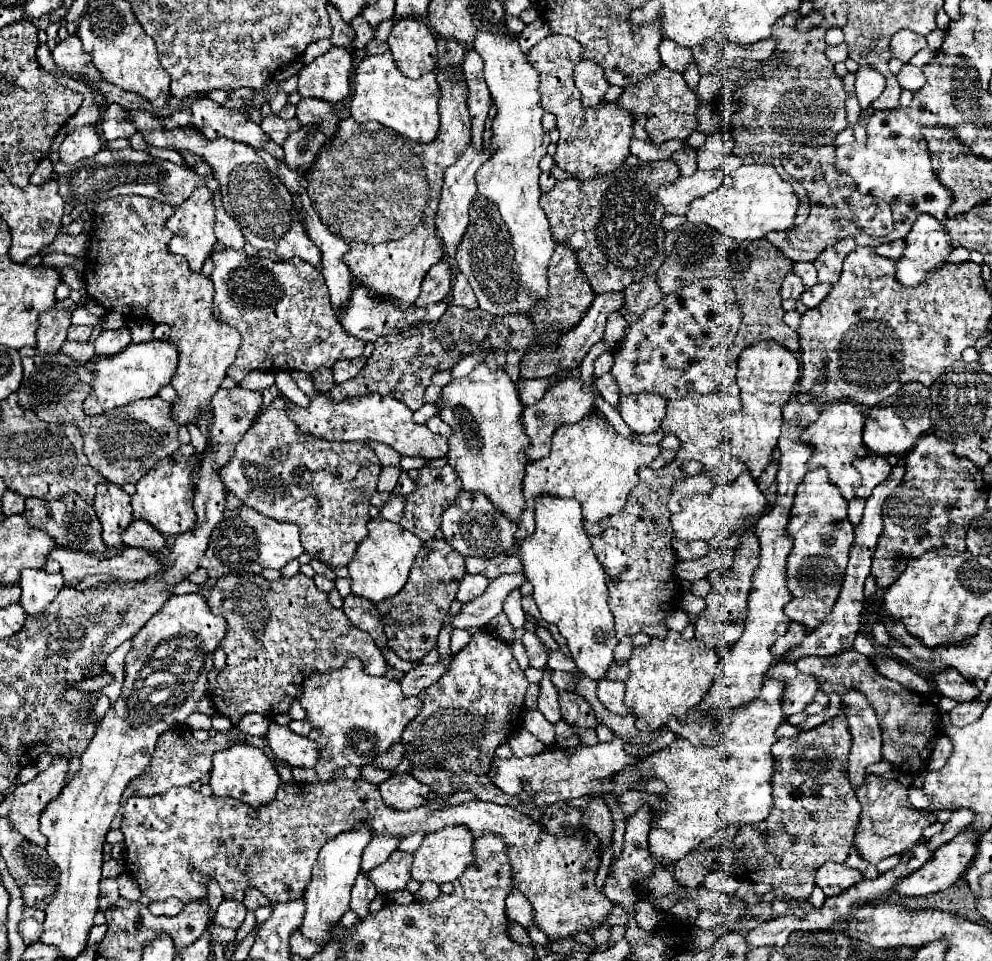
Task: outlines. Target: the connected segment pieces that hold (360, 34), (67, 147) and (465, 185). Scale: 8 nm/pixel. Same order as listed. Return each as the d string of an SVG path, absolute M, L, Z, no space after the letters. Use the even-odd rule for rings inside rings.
M356 17L356 19L352 21L352 27L354 27L354 31L356 31L354 47L356 47L356 49L364 49L366 43L374 39L374 29L368 25L368 21L364 23L362 17Z
M80 127L66 135L58 153L62 163L74 165L80 159L94 157L100 149L102 149L102 143L100 143L100 133L96 131L96 127Z
M468 145L462 153L462 157L446 169L444 173L444 187L442 187L442 197L440 197L440 205L438 205L438 213L436 213L436 235L440 237L442 241L442 251L444 251L444 257L446 259L454 259L456 257L456 251L458 251L458 245L462 241L462 235L468 227L468 207L470 207L470 201L472 197L476 195L476 181L474 181L474 173L476 169L488 161L488 153L476 153L472 149L472 145Z

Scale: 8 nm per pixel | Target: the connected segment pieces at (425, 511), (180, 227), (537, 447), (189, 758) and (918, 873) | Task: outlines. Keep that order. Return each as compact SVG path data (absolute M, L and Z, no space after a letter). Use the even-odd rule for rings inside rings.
M424 467L420 469L420 479L418 479L418 489L416 493L406 497L406 513L400 521L400 525L412 533L416 533L420 539L428 541L436 535L436 531L440 529L440 521L442 521L442 513L448 509L448 505L454 503L458 491L460 491L460 479L456 477L456 471L452 467L442 467L442 469L434 469L434 467Z
M198 187L182 205L176 207L174 215L166 221L166 227L174 231L174 237L168 243L170 253L180 253L188 259L192 271L200 271L208 255L212 253L212 245L216 241L214 235L214 205L212 205L212 193L208 187Z
M564 379L558 385L552 385L536 405L526 407L522 411L522 425L524 425L524 433L530 437L530 447L526 449L528 459L546 457L550 453L550 439L552 439L554 429L562 423L582 421L586 413L594 411L594 397L596 397L596 391L592 391L592 393L582 391L580 379ZM566 395L572 395L572 399L568 399Z
M176 727L176 729L170 729L170 731L162 733L160 739L156 741L156 751L154 751L154 757L152 757L150 767L138 779L134 779L130 783L130 787L126 789L122 801L126 801L132 795L152 797L152 795L158 795L158 793L168 791L172 785L180 787L180 785L190 785L190 783L198 781L202 775L206 775L210 771L210 767L212 767L212 755L216 751L222 751L228 745L238 743L238 735L242 735L238 729L230 729L226 733L218 733L214 737L208 737L202 743L202 741L196 741L194 739L194 735L192 735L190 729Z
M966 831L966 833L960 833L956 835L950 843L942 845L940 849L936 849L932 853L932 857L926 861L926 865L922 865L920 869L916 869L914 873L910 873L908 877L900 879L894 887L894 891L900 895L900 897L928 897L928 895L934 895L938 891L944 891L948 887L952 887L958 877L966 871L968 863L972 861L974 857L974 841L972 841L974 833L972 831Z

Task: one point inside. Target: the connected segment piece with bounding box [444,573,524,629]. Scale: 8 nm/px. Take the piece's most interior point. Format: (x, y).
(479, 613)

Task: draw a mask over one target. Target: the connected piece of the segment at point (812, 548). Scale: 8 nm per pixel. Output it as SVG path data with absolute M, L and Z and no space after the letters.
M818 467L808 471L804 481L798 485L790 509L788 533L792 537L792 553L788 555L786 585L792 593L792 601L784 607L784 613L792 621L814 629L836 603L854 541L854 525L846 517L846 501L838 487L830 483L826 469Z

